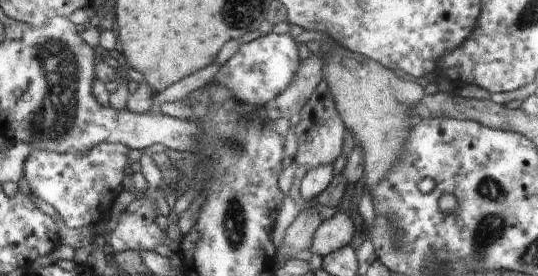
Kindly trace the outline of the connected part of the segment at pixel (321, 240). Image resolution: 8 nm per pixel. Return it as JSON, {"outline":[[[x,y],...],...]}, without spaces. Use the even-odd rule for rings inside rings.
{"outline":[[[345,211],[336,212],[331,219],[321,222],[313,236],[311,251],[327,257],[329,253],[339,251],[341,247],[347,247],[355,233],[355,223]]]}

